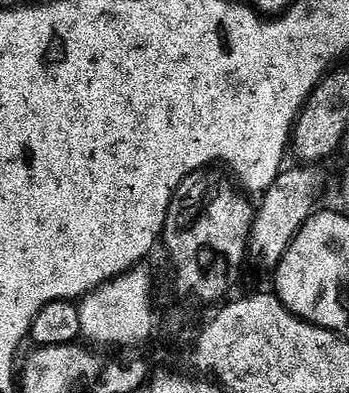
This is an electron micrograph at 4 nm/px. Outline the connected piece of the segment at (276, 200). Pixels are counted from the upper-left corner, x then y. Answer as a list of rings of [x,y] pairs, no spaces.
[[[300,164],[299,169],[284,168],[279,178],[261,194],[255,211],[255,222],[251,228],[249,257],[263,269],[274,271],[279,268],[285,251],[301,231],[301,227],[316,212],[319,196],[323,193],[323,173],[319,165]]]

